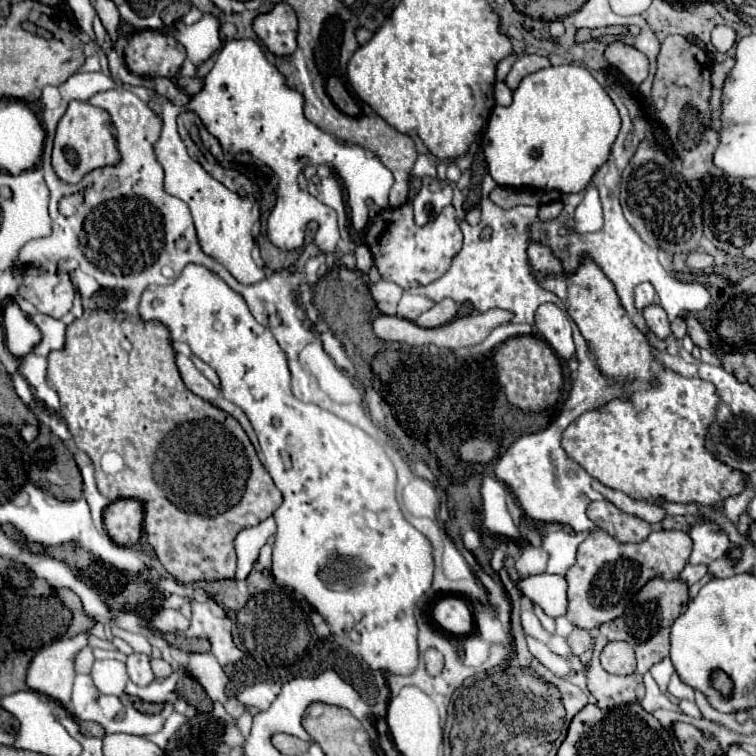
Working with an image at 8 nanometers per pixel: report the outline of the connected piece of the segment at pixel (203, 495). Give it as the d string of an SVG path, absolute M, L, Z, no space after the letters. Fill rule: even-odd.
M84 309L84 315L68 325L64 349L48 355L48 385L60 397L60 413L68 423L76 447L88 453L96 467L100 493L110 501L138 499L144 503L146 541L156 551L160 563L182 583L232 579L236 571L234 537L240 529L258 525L270 517L280 507L282 495L240 423L226 411L194 395L182 383L168 327L160 321L132 321L108 309ZM104 453L118 453L124 461L122 471L114 475L104 473L100 465Z

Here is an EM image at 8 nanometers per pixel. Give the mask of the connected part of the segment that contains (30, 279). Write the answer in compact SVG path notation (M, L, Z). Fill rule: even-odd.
M66 273L24 275L18 295L28 299L40 313L60 319L72 309L74 285Z

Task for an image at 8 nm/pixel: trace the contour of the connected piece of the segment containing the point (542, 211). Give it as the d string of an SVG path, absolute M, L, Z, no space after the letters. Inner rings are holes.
M552 201L552 203L544 203L538 207L538 219L540 221L552 221L558 217L558 213L562 211L564 203L562 201Z

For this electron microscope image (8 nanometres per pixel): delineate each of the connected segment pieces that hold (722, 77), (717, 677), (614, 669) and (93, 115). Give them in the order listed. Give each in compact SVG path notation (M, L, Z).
M728 57L728 59L722 61L722 63L714 63L714 65L712 65L712 85L714 85L716 89L722 89L722 85L724 85L724 81L726 81L728 73L732 71L732 67L734 67L734 59L732 59L732 57Z
M722 671L714 673L712 681L714 681L714 687L716 687L716 689L720 689L724 695L730 695L730 691L732 691L732 683L730 683L730 679L728 679Z
M614 641L614 645L604 647L600 661L602 667L614 675L632 675L632 671L636 671L636 653L632 645L624 641Z
M72 101L56 129L52 151L52 167L56 175L64 183L78 183L88 171L118 163L118 157L120 155L116 149L116 139L112 135L112 125L106 111L92 107L90 103L84 101Z

